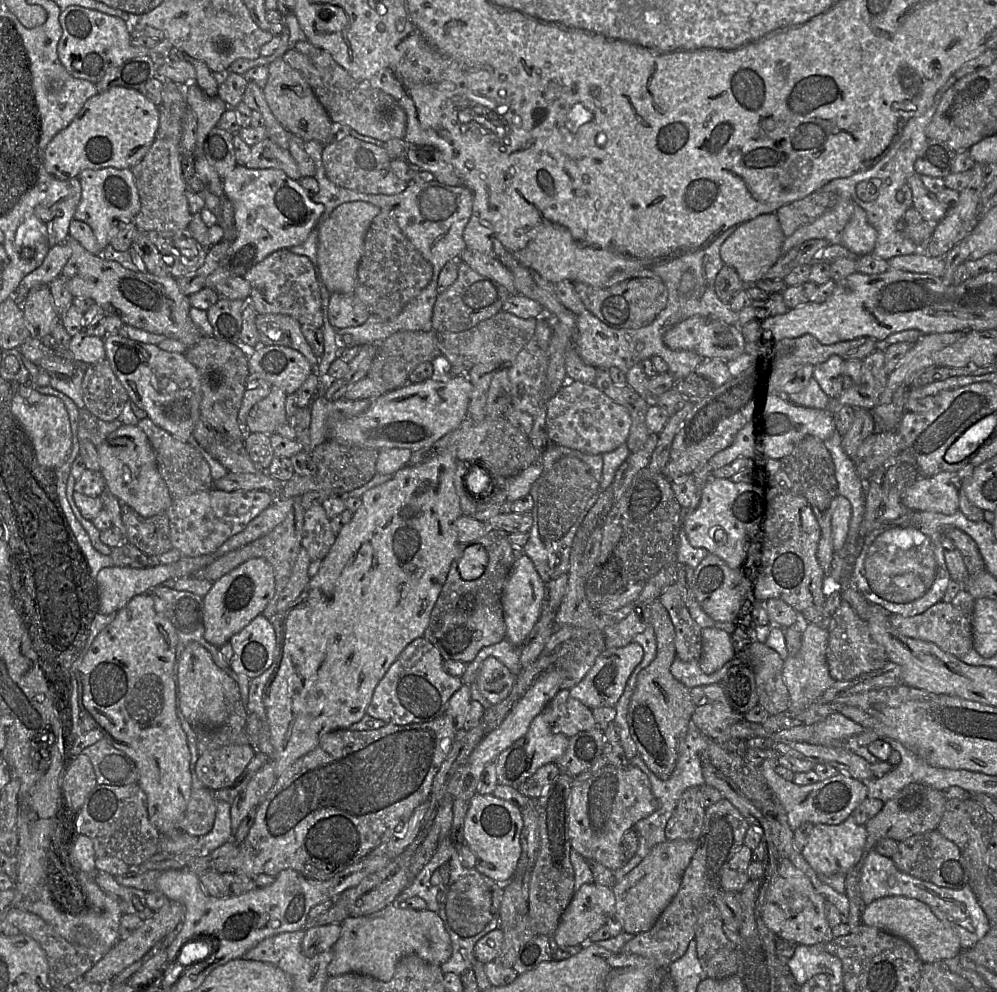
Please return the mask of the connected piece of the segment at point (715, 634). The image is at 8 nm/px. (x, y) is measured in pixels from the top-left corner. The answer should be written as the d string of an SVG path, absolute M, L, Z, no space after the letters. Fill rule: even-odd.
M712 627L701 628L702 651L697 660L704 673L712 673L719 669L733 656L728 634Z

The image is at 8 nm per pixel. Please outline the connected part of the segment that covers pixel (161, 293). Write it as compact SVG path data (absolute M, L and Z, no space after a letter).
M71 237L67 238L66 243L71 248L71 256L61 276L66 280L74 297L89 297L104 310L104 313L119 316L124 324L154 334L163 334L167 338L179 340L186 347L193 346L203 337L189 316L189 297L180 291L174 277L134 272L116 261L92 254Z

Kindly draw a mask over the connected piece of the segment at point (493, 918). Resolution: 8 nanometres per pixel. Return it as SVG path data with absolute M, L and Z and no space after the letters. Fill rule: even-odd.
M447 837L439 844L439 846L437 847L435 853L433 854L432 858L430 859L430 861L422 868L422 870L419 872L419 874L414 878L414 880L396 897L396 899L395 899L393 904L398 904L399 902L402 902L402 901L404 901L404 900L406 900L408 898L420 897L420 898L422 898L422 899L424 899L426 901L428 910L430 910L432 912L435 912L435 913L439 910L440 918L442 919L443 924L444 924L444 926L446 928L446 931L448 932L448 934L450 936L451 944L452 944L452 954L451 954L450 958L445 963L443 963L441 965L441 969L444 972L444 974L446 974L446 973L454 973L454 974L457 974L457 975L461 975L466 970L471 969L473 963L476 961L476 957L474 955L474 948L475 948L476 943L482 937L487 935L488 933L490 933L490 932L492 932L494 930L497 930L497 929L501 929L500 928L500 908L501 908L501 904L502 904L502 900L503 900L503 895L504 895L504 887L503 887L503 885L500 885L499 883L495 882L491 878L481 874L479 871L476 870L476 868L469 869L469 868L465 868L462 865L462 860L461 860L461 858L460 858L460 856L458 854L456 845L454 844L454 842L451 840L450 837ZM440 867L447 867L449 869L450 878L449 878L448 886L444 886L443 900L440 901L440 910L439 910L438 905L436 903L436 895L437 895L437 891L438 891L439 888L436 887L436 886L432 886L431 883L430 883L430 879L431 879L432 874L435 871L439 870Z

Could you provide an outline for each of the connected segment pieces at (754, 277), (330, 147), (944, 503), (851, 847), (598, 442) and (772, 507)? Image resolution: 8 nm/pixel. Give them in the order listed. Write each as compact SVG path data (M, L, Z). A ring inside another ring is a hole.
M762 214L739 224L721 244L719 255L724 264L735 269L744 285L755 284L780 258L784 237L776 214Z
M352 136L338 142L328 142L322 151L322 162L328 179L337 186L364 194L394 195L406 189L408 183L399 179L390 167L392 160L384 148Z
M956 472L920 476L902 493L901 500L910 511L933 511L951 515L959 511Z
M850 815L838 825L816 824L800 851L808 864L820 875L844 874L859 861L866 844L865 825L858 825Z
M566 381L547 402L546 411L546 431L550 443L589 454L604 454L626 444L631 425L628 410L594 384Z
M793 492L782 493L777 500L768 503L765 519L742 568L752 583L755 599L763 601L771 598L782 600L800 614L803 623L811 623L829 629L831 617L824 614L828 582L817 559L820 536L820 526L808 501L803 496Z

